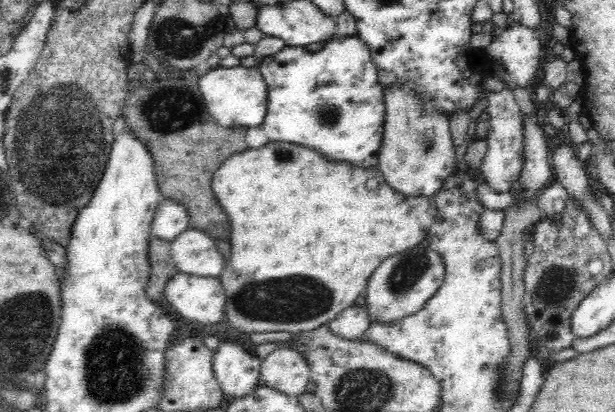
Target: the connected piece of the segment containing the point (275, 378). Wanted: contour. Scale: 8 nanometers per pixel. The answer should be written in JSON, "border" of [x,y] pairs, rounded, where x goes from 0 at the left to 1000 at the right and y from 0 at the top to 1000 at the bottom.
{"border":[[[459,837],[424,881],[424,925],[468,961],[488,961],[504,922],[501,879],[480,850]]]}

